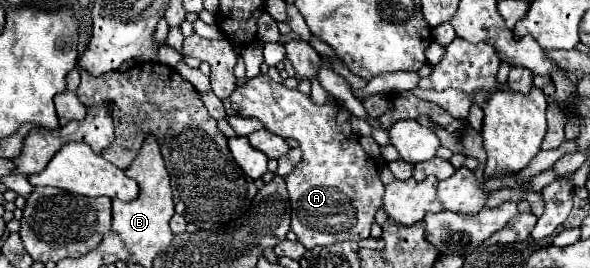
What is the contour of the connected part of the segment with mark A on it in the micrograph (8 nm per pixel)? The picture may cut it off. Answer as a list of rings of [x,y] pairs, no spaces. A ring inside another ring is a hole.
[[[259,74],[237,86],[231,94],[231,102],[243,108],[243,116],[261,120],[269,134],[295,138],[299,142],[303,158],[295,170],[285,176],[285,184],[293,212],[291,230],[305,248],[311,250],[315,246],[369,238],[371,222],[381,206],[383,184],[373,158],[365,154],[357,134],[353,134],[351,146],[351,112],[343,104],[333,100],[325,106],[313,106],[309,96],[273,82],[267,74]]]

